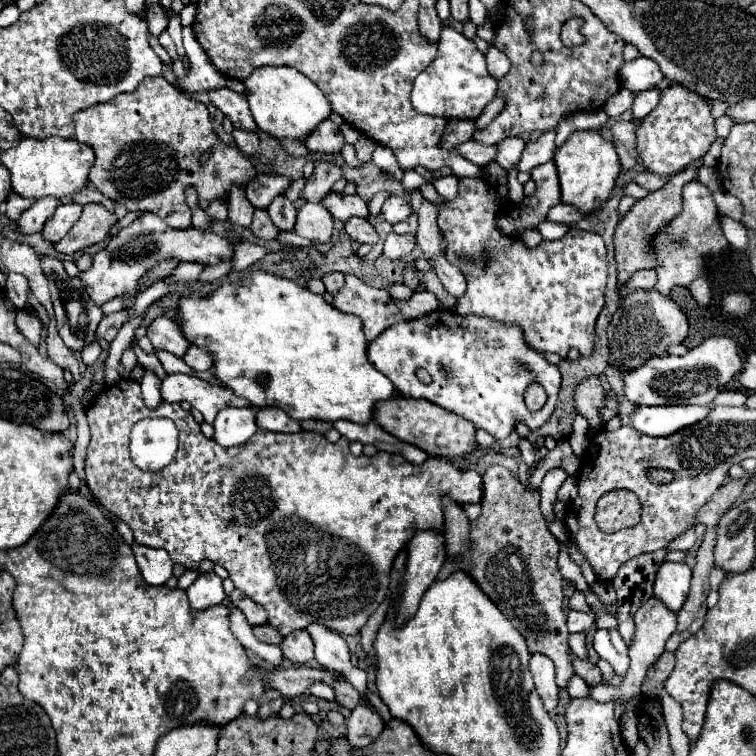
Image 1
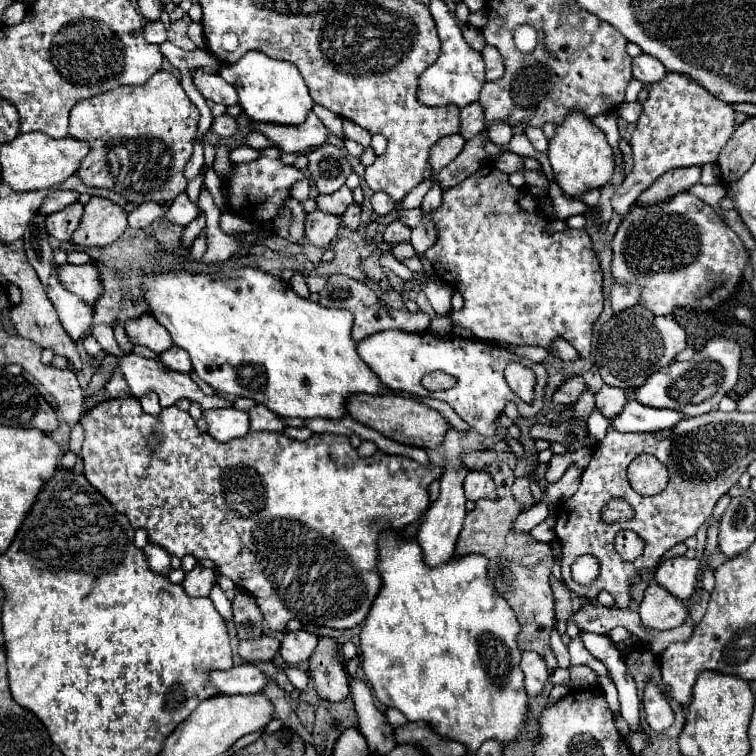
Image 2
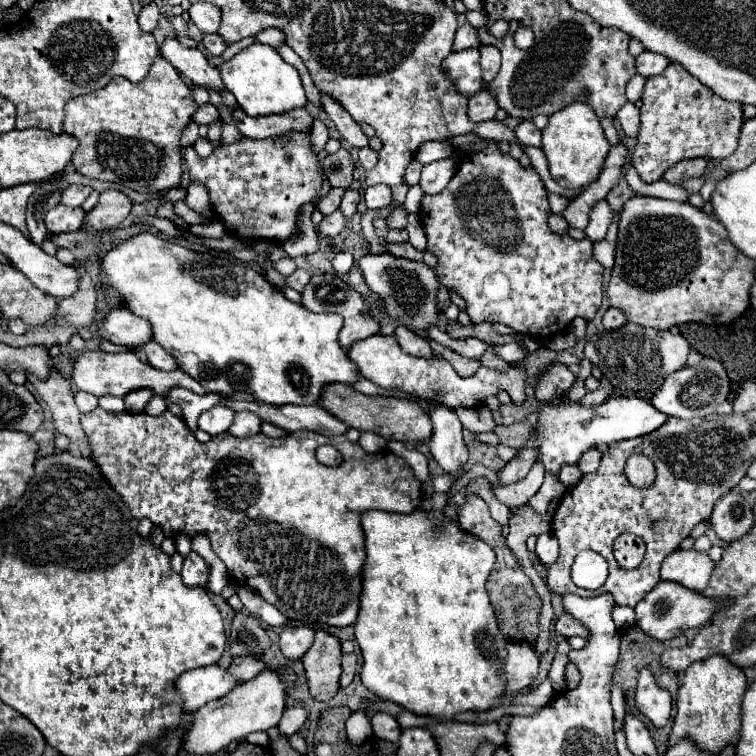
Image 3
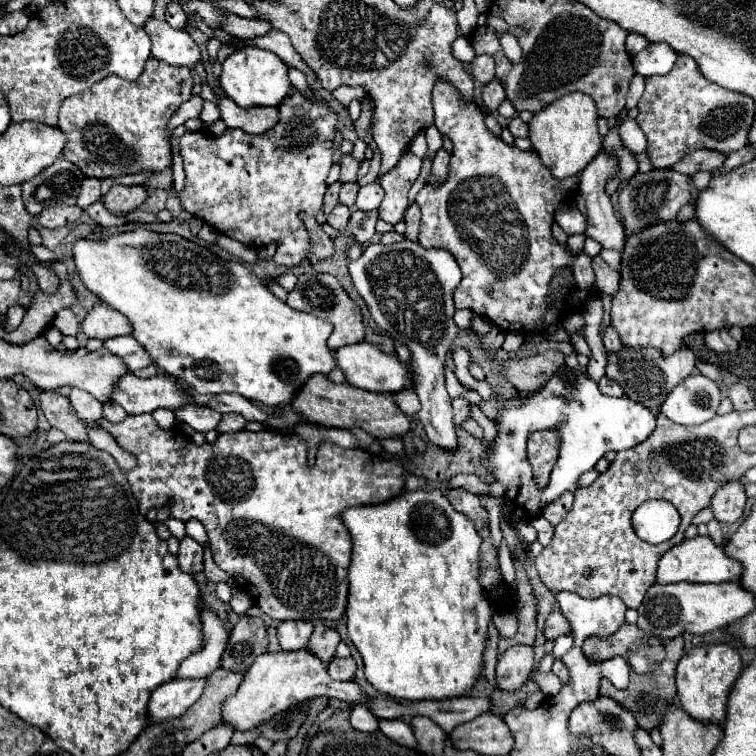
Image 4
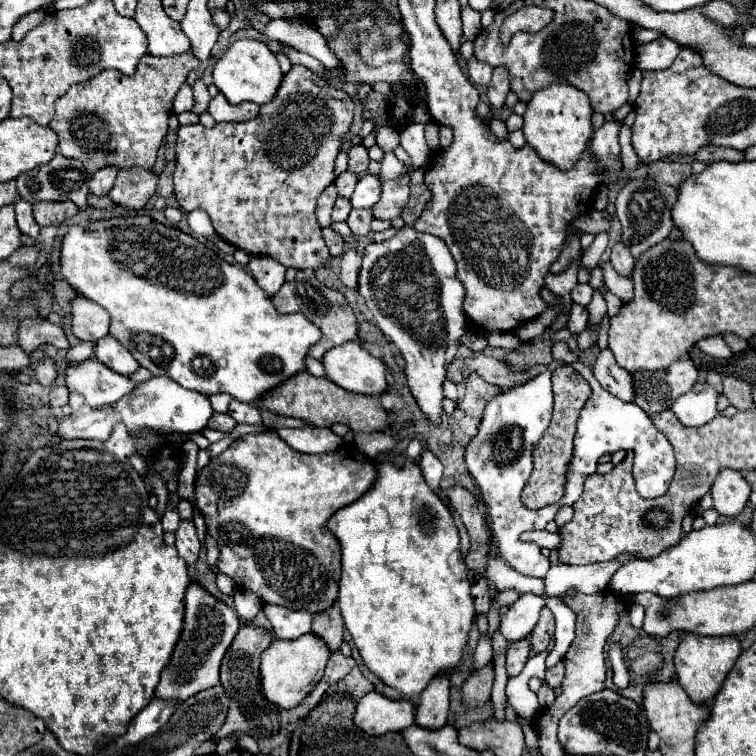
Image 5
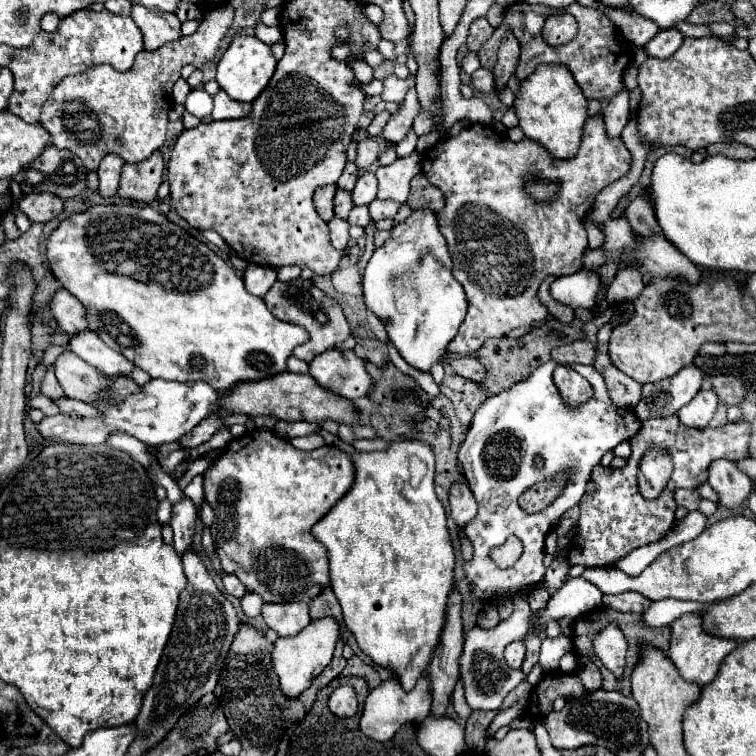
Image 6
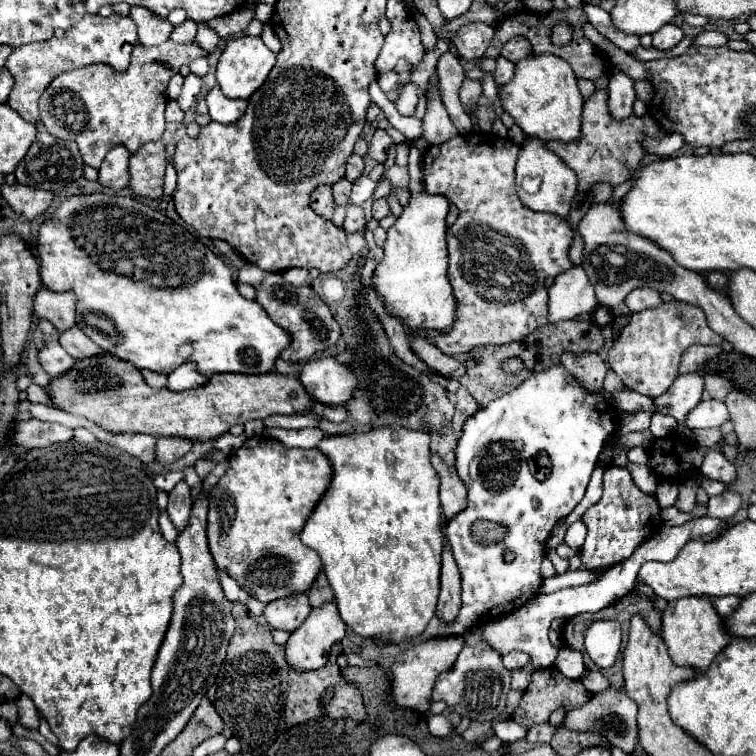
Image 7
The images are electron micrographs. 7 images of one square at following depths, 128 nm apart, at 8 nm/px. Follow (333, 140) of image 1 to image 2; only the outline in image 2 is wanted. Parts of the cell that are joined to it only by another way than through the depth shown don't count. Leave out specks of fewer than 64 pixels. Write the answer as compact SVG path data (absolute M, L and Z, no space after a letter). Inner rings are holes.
M314 112L306 116L306 122L298 126L282 126L282 124L262 124L252 122L256 132L262 132L270 142L274 142L284 152L300 152L312 146L322 146L326 142L326 126L316 118Z

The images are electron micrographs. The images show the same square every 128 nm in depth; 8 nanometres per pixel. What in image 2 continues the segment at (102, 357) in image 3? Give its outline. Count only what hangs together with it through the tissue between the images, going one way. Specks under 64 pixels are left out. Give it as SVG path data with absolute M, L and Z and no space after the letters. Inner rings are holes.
M134 352L132 354L126 354L126 356L120 356L116 358L116 368L122 370L124 374L124 380L130 388L130 394L136 396L136 398L142 398L144 394L148 392L156 392L158 398L160 398L160 406L172 406L176 400L180 398L188 398L188 400L196 400L200 402L200 406L204 410L208 408L222 408L222 406L230 406L232 402L230 400L224 400L224 398L212 398L212 396L204 396L198 388L198 384L190 378L190 374L184 374L184 372L174 372L174 370L168 370L164 368L164 364L160 364L160 360L148 360L148 358L142 358L142 356L136 356Z

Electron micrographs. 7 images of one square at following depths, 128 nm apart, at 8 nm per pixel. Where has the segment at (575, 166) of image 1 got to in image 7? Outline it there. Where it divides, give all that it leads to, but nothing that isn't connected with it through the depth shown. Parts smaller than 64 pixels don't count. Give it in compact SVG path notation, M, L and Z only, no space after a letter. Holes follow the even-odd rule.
M530 54L516 64L514 78L500 88L500 100L504 112L508 112L514 122L528 136L538 136L542 140L574 140L580 134L580 116L584 98L576 86L576 76L560 56L554 54Z

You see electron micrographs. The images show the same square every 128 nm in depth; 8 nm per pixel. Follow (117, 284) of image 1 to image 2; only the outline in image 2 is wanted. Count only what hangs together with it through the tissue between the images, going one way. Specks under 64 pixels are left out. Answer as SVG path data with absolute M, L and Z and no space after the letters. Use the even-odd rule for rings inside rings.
M200 210L200 216L198 216L196 220L192 220L192 222L186 226L182 240L184 240L188 246L192 246L192 240L200 234L200 230L202 230L204 226L206 226L206 214ZM92 262L82 264L82 266L72 266L72 264L56 266L56 276L68 292L76 294L80 300L88 304L94 304L94 300L102 292L100 282L98 282L98 272Z

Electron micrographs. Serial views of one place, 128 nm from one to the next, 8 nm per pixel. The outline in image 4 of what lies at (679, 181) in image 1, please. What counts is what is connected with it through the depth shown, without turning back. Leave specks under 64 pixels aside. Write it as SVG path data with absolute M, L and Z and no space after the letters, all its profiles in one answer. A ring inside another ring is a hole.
M696 150L696 152L690 152L688 156L684 156L680 162L676 162L672 166L672 170L682 172L686 176L692 176L698 170L712 172L712 170L720 168L720 164L724 164L726 158L728 156L724 152L718 152L718 150Z

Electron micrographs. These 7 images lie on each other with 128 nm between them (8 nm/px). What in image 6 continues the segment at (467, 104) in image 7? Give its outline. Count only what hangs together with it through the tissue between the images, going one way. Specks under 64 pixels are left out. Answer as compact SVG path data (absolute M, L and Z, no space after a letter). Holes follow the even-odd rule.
M478 68L474 74L472 74L472 88L476 92L490 92L494 88L494 76L490 70L484 70L484 68Z

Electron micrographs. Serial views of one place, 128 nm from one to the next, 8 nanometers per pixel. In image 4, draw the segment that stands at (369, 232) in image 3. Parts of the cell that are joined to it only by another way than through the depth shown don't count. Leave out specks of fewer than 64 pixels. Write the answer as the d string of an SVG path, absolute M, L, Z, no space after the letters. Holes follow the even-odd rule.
M370 210L370 212L354 212L350 216L350 228L352 228L352 234L358 242L370 242L372 236L376 234L374 226L378 222L378 210Z

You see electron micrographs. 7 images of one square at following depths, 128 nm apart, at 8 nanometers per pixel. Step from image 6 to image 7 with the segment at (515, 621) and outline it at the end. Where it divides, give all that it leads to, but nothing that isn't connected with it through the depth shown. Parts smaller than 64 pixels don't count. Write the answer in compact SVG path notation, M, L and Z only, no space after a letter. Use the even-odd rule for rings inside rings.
M466 632L466 644L456 658L450 672L444 672L432 690L432 702L446 702L460 718L466 716L476 722L494 722L506 708L506 696L510 692L510 670L502 666L502 658L496 650L480 640L480 632Z

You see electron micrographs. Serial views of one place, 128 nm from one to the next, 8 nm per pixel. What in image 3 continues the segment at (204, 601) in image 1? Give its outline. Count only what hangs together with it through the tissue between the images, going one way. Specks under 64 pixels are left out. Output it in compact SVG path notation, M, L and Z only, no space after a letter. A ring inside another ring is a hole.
M194 550L188 552L188 556L184 558L184 566L182 566L182 580L186 586L206 586L208 584L208 564L204 562L204 558L200 554L196 554Z

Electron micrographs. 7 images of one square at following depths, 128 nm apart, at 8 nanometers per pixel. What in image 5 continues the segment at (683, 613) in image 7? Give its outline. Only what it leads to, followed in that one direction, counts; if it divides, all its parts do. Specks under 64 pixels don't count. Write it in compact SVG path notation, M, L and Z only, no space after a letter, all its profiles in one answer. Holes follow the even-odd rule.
M686 632L674 654L676 680L692 700L708 702L720 690L724 676L732 670L732 664L736 662L740 652L742 652L740 644L730 644L730 638L704 638L704 636Z

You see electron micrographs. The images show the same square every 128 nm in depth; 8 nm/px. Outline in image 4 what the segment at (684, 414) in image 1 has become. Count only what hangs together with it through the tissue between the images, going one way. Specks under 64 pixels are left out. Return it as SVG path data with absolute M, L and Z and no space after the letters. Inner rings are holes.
M576 372L576 382L564 384L560 376L552 376L540 390L528 396L518 396L506 400L496 418L498 436L492 448L480 458L480 464L494 476L496 482L506 486L502 496L504 514L510 524L520 524L530 516L542 514L542 510L558 500L564 492L576 492L578 480L590 470L590 450L592 450L592 470L596 462L610 450L628 450L646 442L656 426L656 416L642 404L630 398L608 398L598 390L598 384L582 372ZM556 429L560 432L559 455L550 476L550 484L544 492L536 492L532 484L532 466L526 458L526 440L536 430Z

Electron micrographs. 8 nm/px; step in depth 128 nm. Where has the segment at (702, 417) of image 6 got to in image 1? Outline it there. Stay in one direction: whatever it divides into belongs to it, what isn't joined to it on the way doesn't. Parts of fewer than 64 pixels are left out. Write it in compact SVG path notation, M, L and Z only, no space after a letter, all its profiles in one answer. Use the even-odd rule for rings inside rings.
M730 336L706 338L700 346L692 348L684 356L660 356L652 358L624 378L626 398L636 406L676 406L676 404L700 404L710 406L716 394L742 370L742 358L738 344Z

